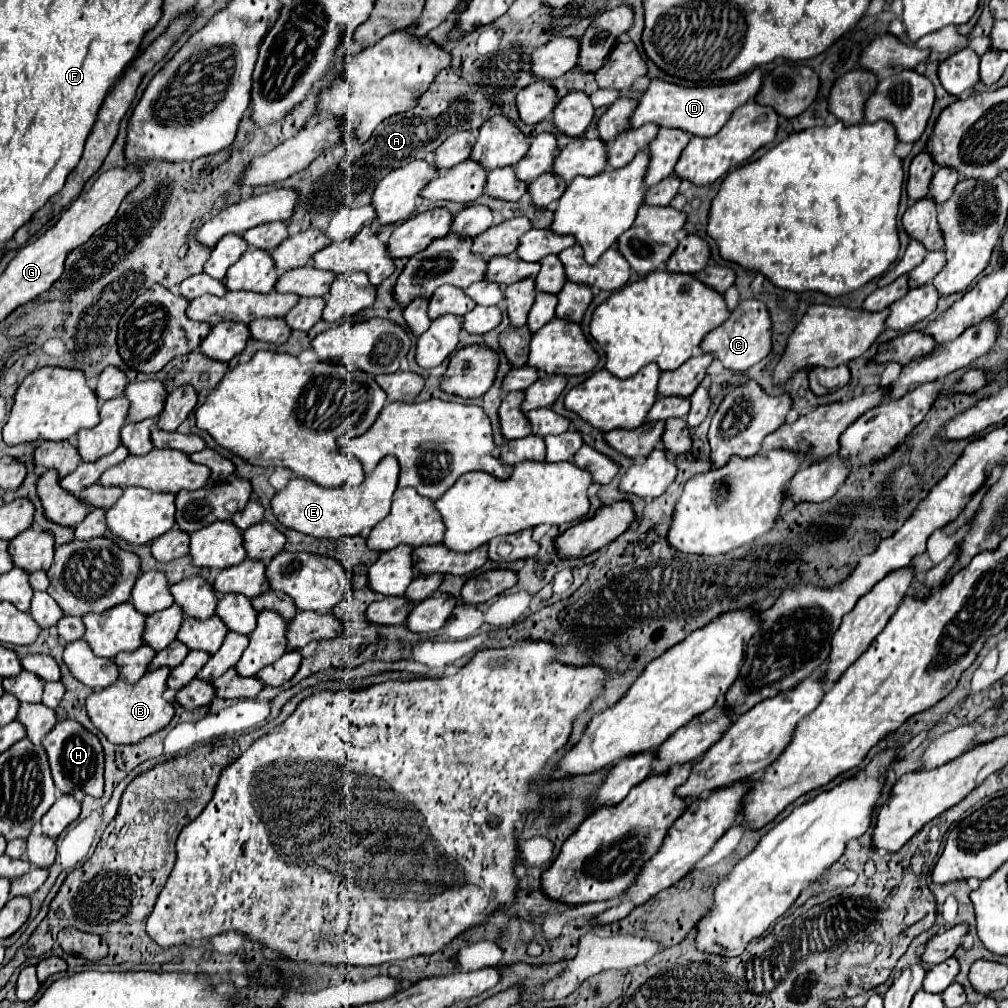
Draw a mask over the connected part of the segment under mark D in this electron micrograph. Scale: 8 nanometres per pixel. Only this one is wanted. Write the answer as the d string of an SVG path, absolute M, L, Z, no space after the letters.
M760 70L750 72L740 80L718 84L718 86L706 86L706 88L686 88L664 80L652 80L644 96L638 100L638 108L630 116L630 128L640 128L644 124L654 122L656 126L664 126L664 128L680 128L690 136L710 138L728 122L728 118L738 106L754 100L760 86L762 86Z

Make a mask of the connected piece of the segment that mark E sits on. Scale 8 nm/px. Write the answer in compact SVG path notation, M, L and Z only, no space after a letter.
M386 456L370 476L364 478L360 486L342 488L318 488L316 484L306 484L306 480L290 480L284 490L276 492L270 500L276 520L290 530L308 534L314 538L344 538L358 536L362 530L374 528L390 512L390 500L398 486L398 460Z

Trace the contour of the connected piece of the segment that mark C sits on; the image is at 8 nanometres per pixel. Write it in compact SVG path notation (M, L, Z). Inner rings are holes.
M754 298L740 300L738 306L730 312L730 318L722 326L718 326L714 332L706 334L706 340L702 340L700 350L720 360L726 370L744 372L768 356L770 344L772 344L770 334L772 334L772 324L770 324L768 310L764 306L758 306Z

